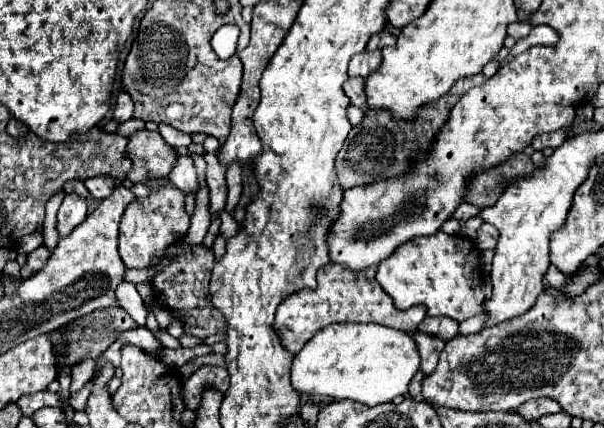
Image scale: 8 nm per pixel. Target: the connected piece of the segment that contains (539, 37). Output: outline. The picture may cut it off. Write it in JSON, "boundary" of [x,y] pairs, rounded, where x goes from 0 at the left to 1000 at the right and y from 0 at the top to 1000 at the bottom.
{"boundary":[[[889,58],[879,68],[879,77],[873,86],[866,86],[853,100],[853,110],[846,114],[846,129],[859,129],[882,105],[916,105],[916,100],[922,100],[922,91],[925,91],[925,82],[912,63]]]}

